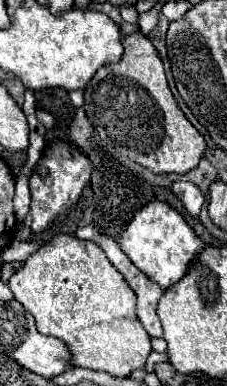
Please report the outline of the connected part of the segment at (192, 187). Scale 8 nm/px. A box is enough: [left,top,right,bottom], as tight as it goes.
[171,182,205,216]

